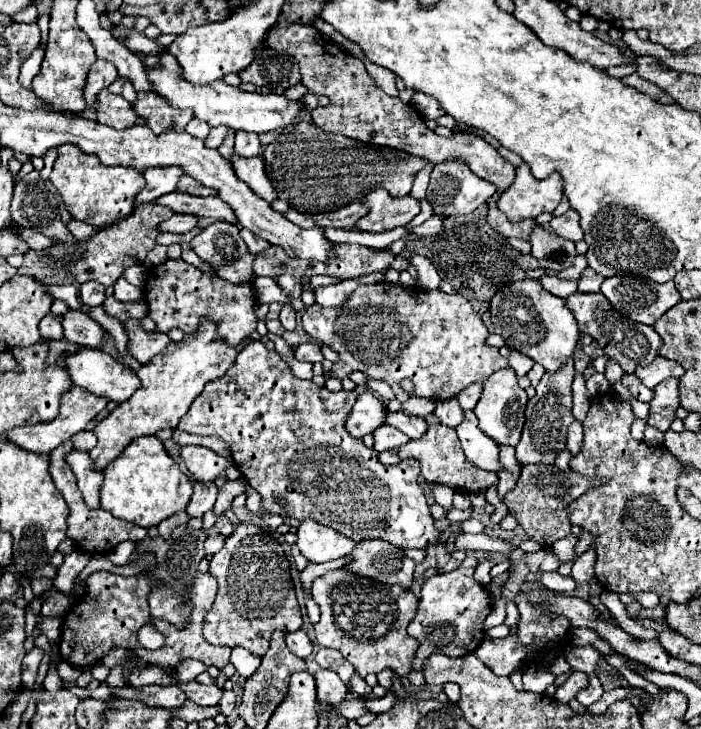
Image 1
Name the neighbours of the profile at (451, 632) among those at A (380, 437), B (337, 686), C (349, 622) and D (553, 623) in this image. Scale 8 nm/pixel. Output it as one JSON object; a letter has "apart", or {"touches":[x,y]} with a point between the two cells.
{"A":"apart","B":"apart","C":{"touches":[412,637]},"D":{"touches":[478,644]}}

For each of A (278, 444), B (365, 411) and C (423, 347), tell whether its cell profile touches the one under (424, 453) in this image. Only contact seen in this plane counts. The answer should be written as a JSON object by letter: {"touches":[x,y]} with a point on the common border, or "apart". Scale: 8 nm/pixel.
{"A":{"touches":[401,461]},"B":"apart","C":"apart"}

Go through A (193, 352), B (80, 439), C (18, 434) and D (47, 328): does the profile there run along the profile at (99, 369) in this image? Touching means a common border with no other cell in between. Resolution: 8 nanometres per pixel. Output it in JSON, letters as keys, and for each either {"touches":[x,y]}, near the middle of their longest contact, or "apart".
{"A":{"touches":[135,391]},"B":"apart","C":{"touches":[92,392]},"D":{"touches":[56,340]}}

